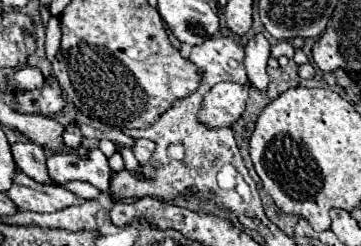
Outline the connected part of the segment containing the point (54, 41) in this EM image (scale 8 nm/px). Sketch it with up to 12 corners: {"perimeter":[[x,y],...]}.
{"perimeter":[[60,18],[46,26],[46,56],[54,62],[60,50]]}

